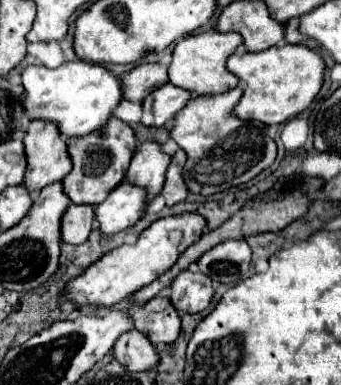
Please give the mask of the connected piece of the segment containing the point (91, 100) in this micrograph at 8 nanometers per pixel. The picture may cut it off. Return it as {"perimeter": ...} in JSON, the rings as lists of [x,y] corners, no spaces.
{"perimeter":[[[86,61],[62,63],[56,69],[44,65],[26,67],[22,73],[22,85],[26,89],[24,109],[28,109],[28,117],[56,121],[64,137],[84,137],[102,129],[124,99],[122,81],[106,67]]]}

